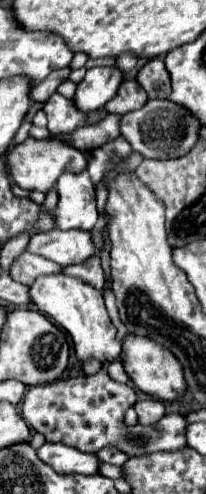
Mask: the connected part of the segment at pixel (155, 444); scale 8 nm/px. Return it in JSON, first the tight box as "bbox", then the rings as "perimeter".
{"bbox":[21,363,187,457],"perimeter":[[[110,363],[102,364],[101,370],[95,375],[85,377],[69,377],[59,379],[55,383],[35,385],[29,387],[21,415],[23,419],[49,443],[65,443],[85,453],[97,453],[103,447],[115,447],[129,457],[147,455],[155,451],[177,451],[183,449],[185,443],[185,427],[187,421],[177,415],[165,415],[153,427],[139,427],[139,425],[125,425],[123,415],[129,407],[135,405],[137,393],[133,387],[113,381],[107,372]]]}

